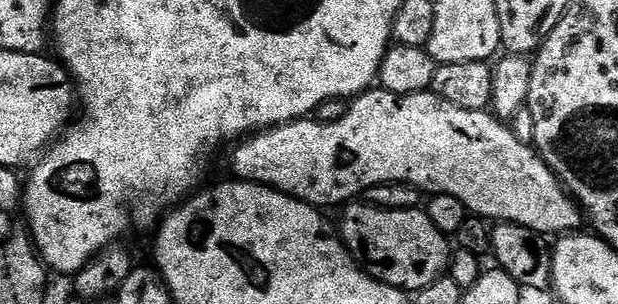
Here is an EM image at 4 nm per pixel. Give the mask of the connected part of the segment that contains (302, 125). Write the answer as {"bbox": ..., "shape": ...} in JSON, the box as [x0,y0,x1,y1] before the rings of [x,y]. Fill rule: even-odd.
{"bbox":[232,87,582,235],"shape":[[[373,87],[355,98],[346,115],[334,123],[324,125],[315,119],[291,121],[289,125],[253,133],[233,149],[232,169],[241,182],[266,185],[313,207],[340,207],[359,198],[366,189],[393,184],[419,189],[424,195],[454,195],[477,218],[521,225],[536,235],[564,235],[582,225],[581,206],[569,196],[531,144],[518,140],[511,128],[491,112],[462,111],[462,107],[446,103],[446,99],[431,91],[398,95]]]}

